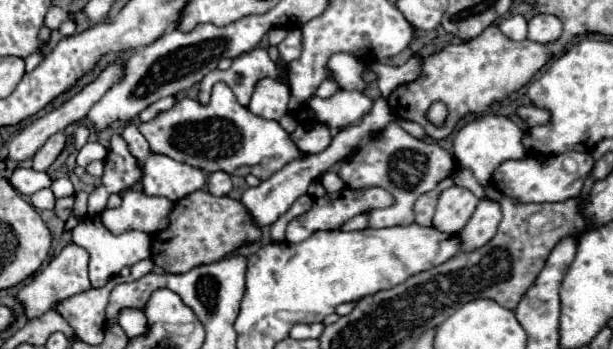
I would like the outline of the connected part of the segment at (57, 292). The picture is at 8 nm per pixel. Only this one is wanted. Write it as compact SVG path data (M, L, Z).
M67 244L59 256L55 256L49 266L39 272L27 286L23 286L17 294L17 300L25 306L25 314L27 318L39 318L43 316L47 310L51 310L55 306L55 302L61 302L73 294L85 292L89 290L89 278L87 278L87 262L89 256L85 256L83 248L77 248L77 244Z

